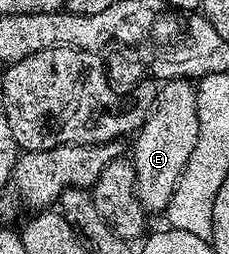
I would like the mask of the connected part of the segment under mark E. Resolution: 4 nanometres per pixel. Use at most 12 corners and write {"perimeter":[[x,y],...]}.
{"perimeter":[[163,81],[133,139],[136,192],[165,211],[200,132],[195,83]]}

